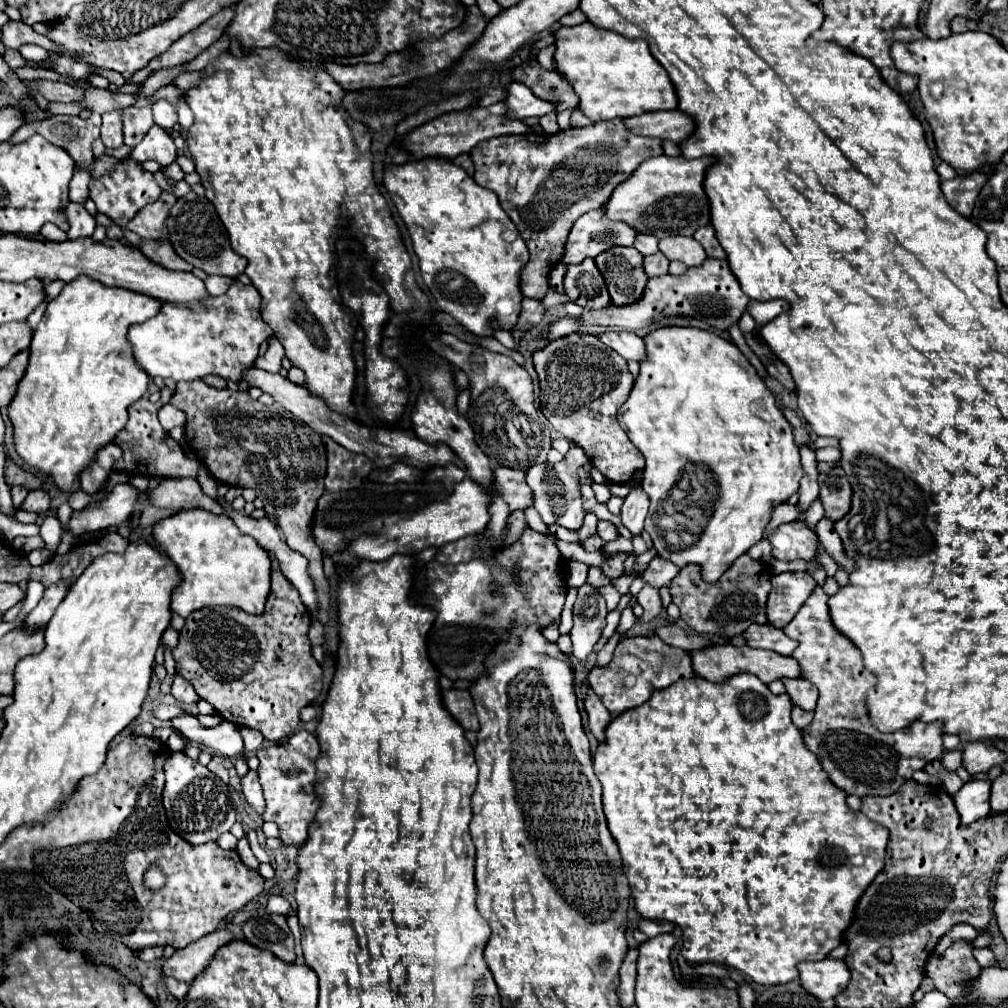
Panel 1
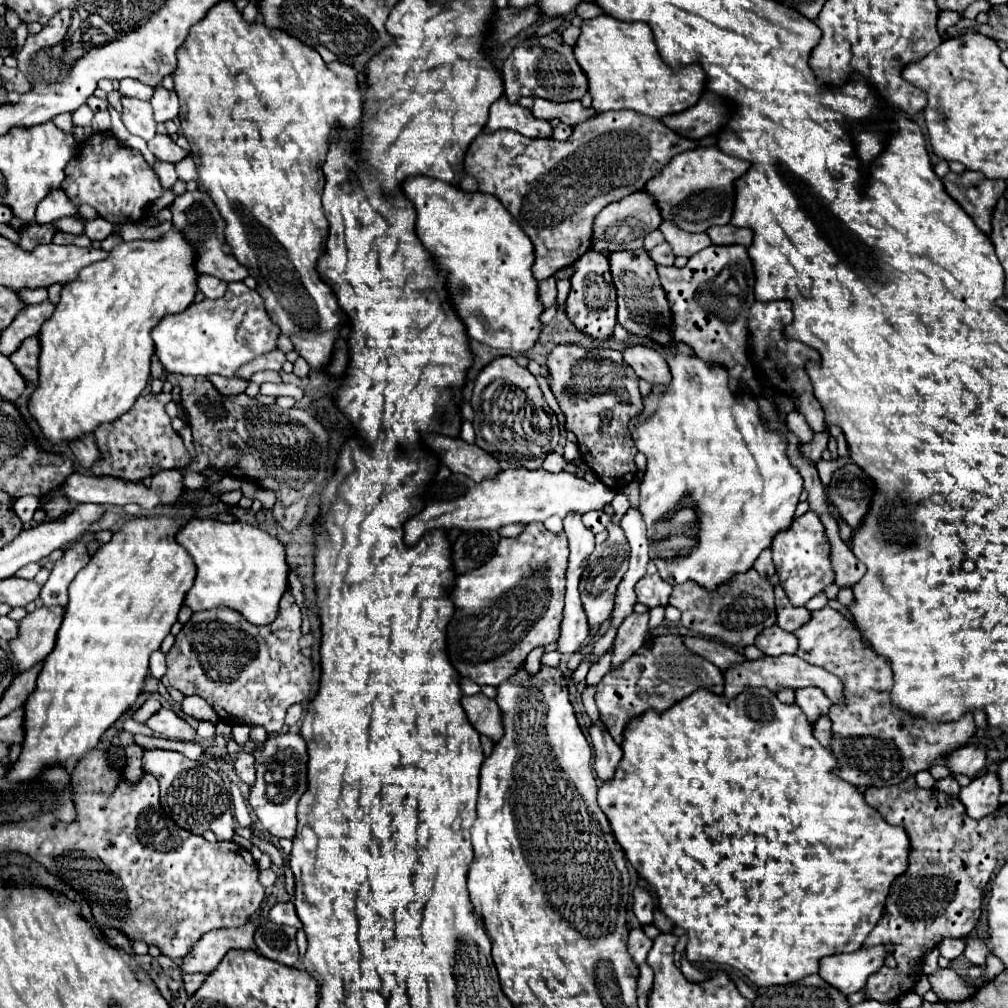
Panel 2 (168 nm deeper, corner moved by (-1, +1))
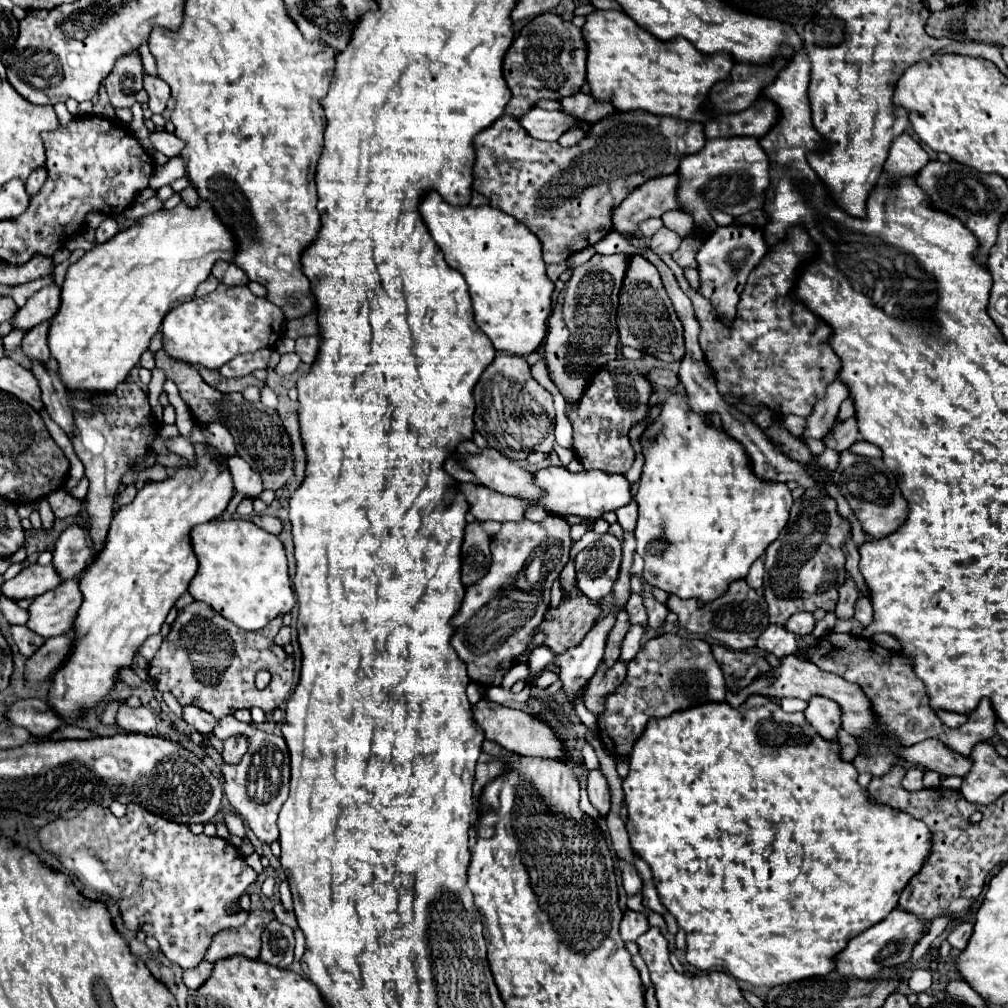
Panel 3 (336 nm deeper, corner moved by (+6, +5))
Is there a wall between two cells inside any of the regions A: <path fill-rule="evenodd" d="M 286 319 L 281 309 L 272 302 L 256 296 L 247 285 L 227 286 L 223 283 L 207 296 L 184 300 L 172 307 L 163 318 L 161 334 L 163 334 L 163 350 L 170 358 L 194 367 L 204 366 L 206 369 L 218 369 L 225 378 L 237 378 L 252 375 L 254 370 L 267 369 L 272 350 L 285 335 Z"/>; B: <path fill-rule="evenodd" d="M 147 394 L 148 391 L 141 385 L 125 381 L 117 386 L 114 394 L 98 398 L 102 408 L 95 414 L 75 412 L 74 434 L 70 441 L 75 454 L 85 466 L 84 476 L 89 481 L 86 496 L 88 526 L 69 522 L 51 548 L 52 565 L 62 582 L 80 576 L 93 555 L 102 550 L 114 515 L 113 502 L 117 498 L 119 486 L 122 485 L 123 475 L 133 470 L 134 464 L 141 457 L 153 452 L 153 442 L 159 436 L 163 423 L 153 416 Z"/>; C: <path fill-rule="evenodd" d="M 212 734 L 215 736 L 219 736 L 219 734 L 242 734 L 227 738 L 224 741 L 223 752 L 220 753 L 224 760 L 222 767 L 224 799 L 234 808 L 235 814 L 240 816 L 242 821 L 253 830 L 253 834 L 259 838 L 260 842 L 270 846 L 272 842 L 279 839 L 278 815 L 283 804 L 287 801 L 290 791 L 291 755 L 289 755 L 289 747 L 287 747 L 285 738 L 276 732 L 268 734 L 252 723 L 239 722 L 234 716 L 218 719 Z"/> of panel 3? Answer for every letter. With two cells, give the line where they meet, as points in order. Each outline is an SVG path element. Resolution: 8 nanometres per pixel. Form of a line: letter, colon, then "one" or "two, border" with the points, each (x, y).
A: two, border (272, 349), (264, 347), (252, 352), (237, 354), (218, 369)
B: two, border (87, 526), (93, 542), (92, 555)
C: two, border (242, 735), (247, 743), (244, 756), (234, 764), (224, 763)

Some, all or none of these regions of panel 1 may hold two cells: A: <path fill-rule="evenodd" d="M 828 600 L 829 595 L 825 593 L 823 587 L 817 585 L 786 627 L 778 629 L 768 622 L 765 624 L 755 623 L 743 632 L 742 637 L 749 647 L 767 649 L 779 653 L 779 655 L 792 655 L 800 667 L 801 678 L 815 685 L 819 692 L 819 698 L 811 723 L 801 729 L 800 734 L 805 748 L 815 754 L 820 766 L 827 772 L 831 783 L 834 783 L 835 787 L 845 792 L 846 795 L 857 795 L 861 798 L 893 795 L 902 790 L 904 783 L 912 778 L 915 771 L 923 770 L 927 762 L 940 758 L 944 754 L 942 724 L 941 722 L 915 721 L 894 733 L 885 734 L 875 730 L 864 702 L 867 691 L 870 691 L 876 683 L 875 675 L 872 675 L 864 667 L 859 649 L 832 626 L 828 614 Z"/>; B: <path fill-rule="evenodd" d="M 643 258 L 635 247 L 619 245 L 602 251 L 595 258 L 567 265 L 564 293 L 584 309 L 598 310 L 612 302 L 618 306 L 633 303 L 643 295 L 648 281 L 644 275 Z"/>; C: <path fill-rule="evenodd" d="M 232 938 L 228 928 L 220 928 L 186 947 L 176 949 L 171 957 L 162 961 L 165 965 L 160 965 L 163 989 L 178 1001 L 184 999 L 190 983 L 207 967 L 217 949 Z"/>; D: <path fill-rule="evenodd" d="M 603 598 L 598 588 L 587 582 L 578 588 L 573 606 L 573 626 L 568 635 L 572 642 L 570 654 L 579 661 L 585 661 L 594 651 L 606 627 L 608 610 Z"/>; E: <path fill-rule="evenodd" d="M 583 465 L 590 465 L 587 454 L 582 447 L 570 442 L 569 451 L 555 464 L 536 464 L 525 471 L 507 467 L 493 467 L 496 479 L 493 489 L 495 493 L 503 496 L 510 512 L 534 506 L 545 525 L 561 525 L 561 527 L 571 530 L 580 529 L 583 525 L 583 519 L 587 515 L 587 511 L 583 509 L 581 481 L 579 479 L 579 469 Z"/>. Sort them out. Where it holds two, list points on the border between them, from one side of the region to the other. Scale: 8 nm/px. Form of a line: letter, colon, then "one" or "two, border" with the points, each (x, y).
A: two, border (782, 631), (797, 643), (792, 654)
B: two, border (594, 258), (596, 268), (602, 276), (612, 301)
C: two, border (162, 974), (164, 973), (167, 976), (189, 984)
D: one
E: two, border (525, 471), (524, 478), (526, 485), (531, 491), (532, 505)

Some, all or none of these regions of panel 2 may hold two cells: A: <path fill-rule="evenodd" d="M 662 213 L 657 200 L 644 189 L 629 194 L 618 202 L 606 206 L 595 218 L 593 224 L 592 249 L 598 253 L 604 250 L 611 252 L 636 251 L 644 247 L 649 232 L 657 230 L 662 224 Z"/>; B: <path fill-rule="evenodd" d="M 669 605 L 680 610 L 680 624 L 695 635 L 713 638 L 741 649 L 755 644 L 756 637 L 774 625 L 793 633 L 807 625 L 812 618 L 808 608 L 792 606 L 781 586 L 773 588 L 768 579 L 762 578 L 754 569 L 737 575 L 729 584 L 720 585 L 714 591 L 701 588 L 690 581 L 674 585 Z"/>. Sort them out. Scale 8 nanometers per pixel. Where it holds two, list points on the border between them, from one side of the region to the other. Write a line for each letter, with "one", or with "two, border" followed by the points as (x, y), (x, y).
A: one
B: two, border (773, 588), (774, 606), (777, 624)

